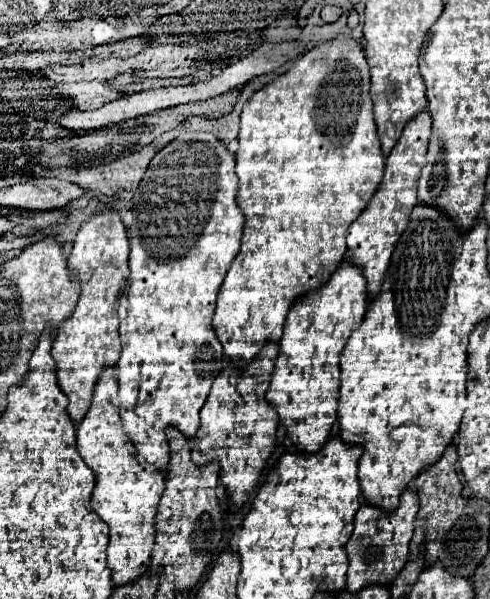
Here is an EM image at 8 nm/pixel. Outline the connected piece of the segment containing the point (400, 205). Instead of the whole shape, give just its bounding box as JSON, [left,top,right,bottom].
[347,111,431,299]

